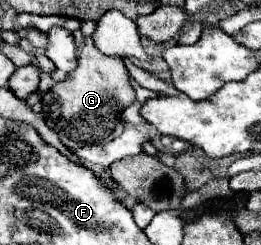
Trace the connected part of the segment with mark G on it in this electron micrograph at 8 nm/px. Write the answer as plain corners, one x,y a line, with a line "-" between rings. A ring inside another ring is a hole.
95,22
81,24
85,40
77,48
77,68
67,76
67,80
57,82
41,96
47,126
59,134
59,140
69,150
117,138
123,132
121,112
135,100
135,90
129,82
123,56
105,56
93,46
91,34
95,26

